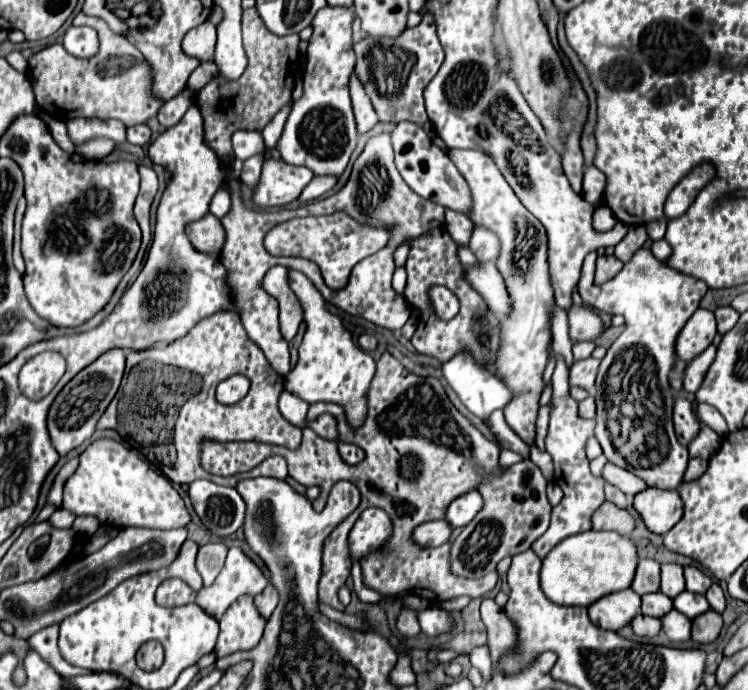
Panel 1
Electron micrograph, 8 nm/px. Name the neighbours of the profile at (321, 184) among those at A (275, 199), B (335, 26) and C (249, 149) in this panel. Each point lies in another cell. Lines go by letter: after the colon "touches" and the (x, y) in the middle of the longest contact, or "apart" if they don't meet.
A: touches (305, 186)
B: touches (327, 174)
C: apart

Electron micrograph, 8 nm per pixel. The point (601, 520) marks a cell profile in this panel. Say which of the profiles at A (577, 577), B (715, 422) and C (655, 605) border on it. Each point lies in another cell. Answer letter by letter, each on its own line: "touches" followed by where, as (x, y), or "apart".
A: touches (611, 530)
B: apart
C: apart

